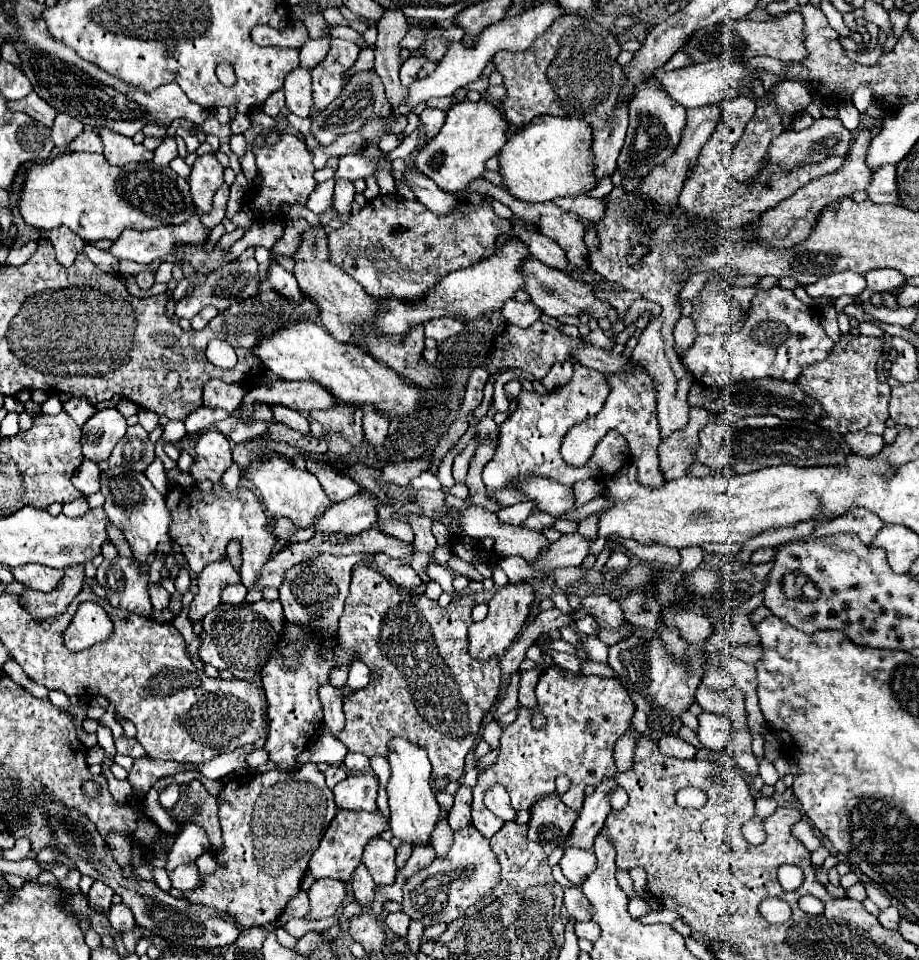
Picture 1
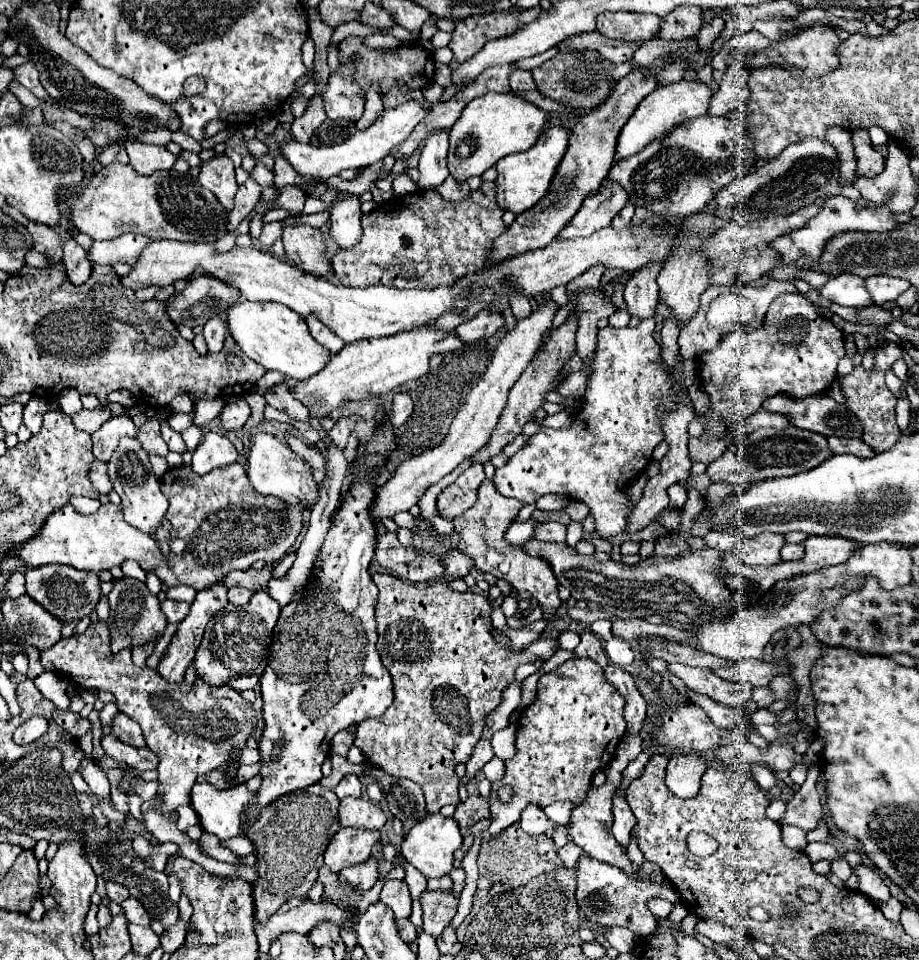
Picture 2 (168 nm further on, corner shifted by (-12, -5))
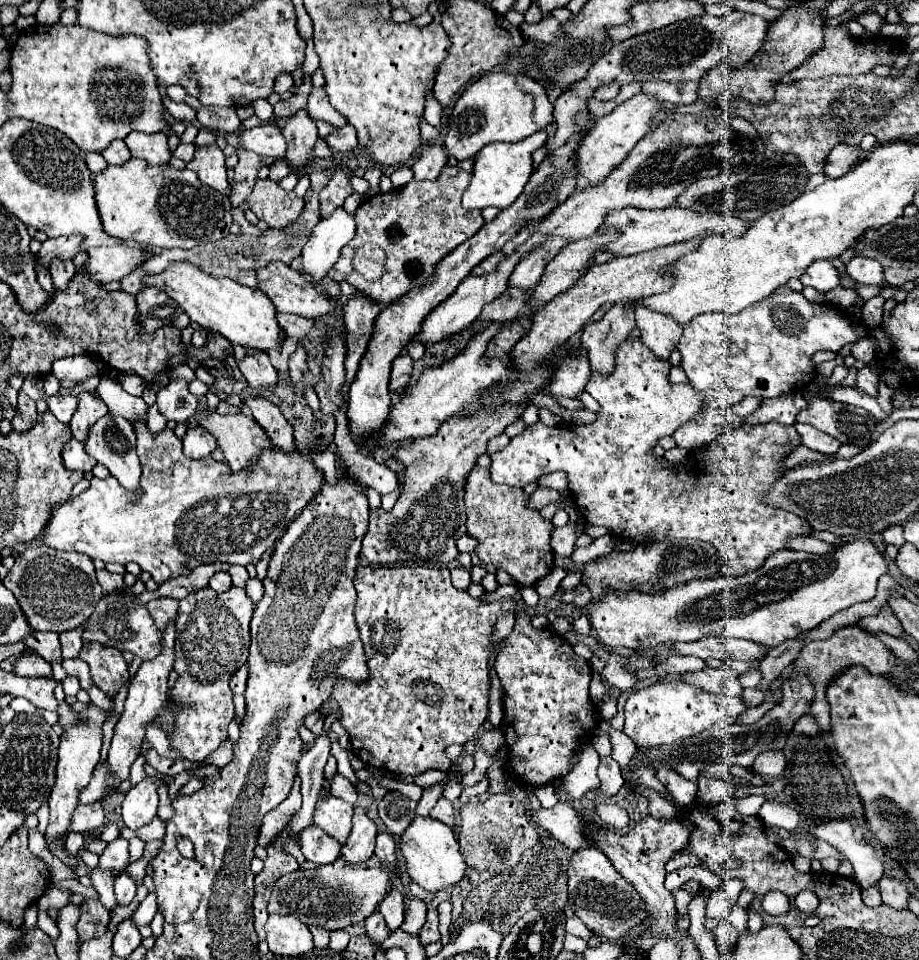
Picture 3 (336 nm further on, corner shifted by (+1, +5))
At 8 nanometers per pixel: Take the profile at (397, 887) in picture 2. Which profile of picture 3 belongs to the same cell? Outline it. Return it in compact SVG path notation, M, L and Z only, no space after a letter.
M390 889L386 893L386 897L384 897L384 901L380 901L378 911L384 915L390 931L396 931L402 925L402 921L404 921L404 901L402 901L402 895L396 889Z

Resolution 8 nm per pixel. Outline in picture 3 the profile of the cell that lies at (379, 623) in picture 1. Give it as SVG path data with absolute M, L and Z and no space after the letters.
M399 563L392 566L380 567L358 567L356 569L356 591L358 591L358 601L356 601L356 621L360 629L360 637L366 649L368 657L368 669L370 669L370 681L366 685L350 685L348 681L340 681L334 691L332 699L338 701L340 705L340 721L346 733L350 735L352 743L352 753L360 757L366 765L374 769L384 769L384 771L394 771L394 773L406 773L406 775L420 775L428 769L438 769L438 771L448 771L452 767L452 761L444 757L444 747L450 743L466 743L478 733L478 727L486 721L488 717L488 689L490 689L490 659L496 655L496 647L492 643L492 631L504 613L514 613L518 603L516 599L500 599L494 603L482 603L478 599L472 599L466 591L458 591L450 583L450 571L444 567L433 567L427 565L416 565L416 563Z

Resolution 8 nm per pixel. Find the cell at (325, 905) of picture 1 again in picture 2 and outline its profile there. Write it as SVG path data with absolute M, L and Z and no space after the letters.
M371 855L365 863L345 867L339 873L341 881L353 883L355 887L359 887L359 891L369 891L375 885L377 877L379 877L379 857L377 855Z

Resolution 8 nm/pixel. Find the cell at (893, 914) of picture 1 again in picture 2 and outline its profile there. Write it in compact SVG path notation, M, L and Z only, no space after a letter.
M889 897L887 901L881 901L881 903L879 903L879 909L881 909L881 913L883 913L887 919L899 921L899 913L901 913L903 905L899 903L899 899L895 899L895 897Z

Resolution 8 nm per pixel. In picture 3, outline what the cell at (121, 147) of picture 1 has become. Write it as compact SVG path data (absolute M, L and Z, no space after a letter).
M130 133L130 137L124 139L130 155L144 159L150 165L156 163L168 163L172 157L168 151L168 137L164 133Z

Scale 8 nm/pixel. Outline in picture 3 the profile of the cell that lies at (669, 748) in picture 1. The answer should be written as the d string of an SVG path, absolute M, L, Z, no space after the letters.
M658 769L656 777L666 785L666 789L670 791L672 799L680 805L688 805L696 799L696 791L698 791L698 783L694 781L686 781L684 777L678 777L678 773L674 773L674 769Z

